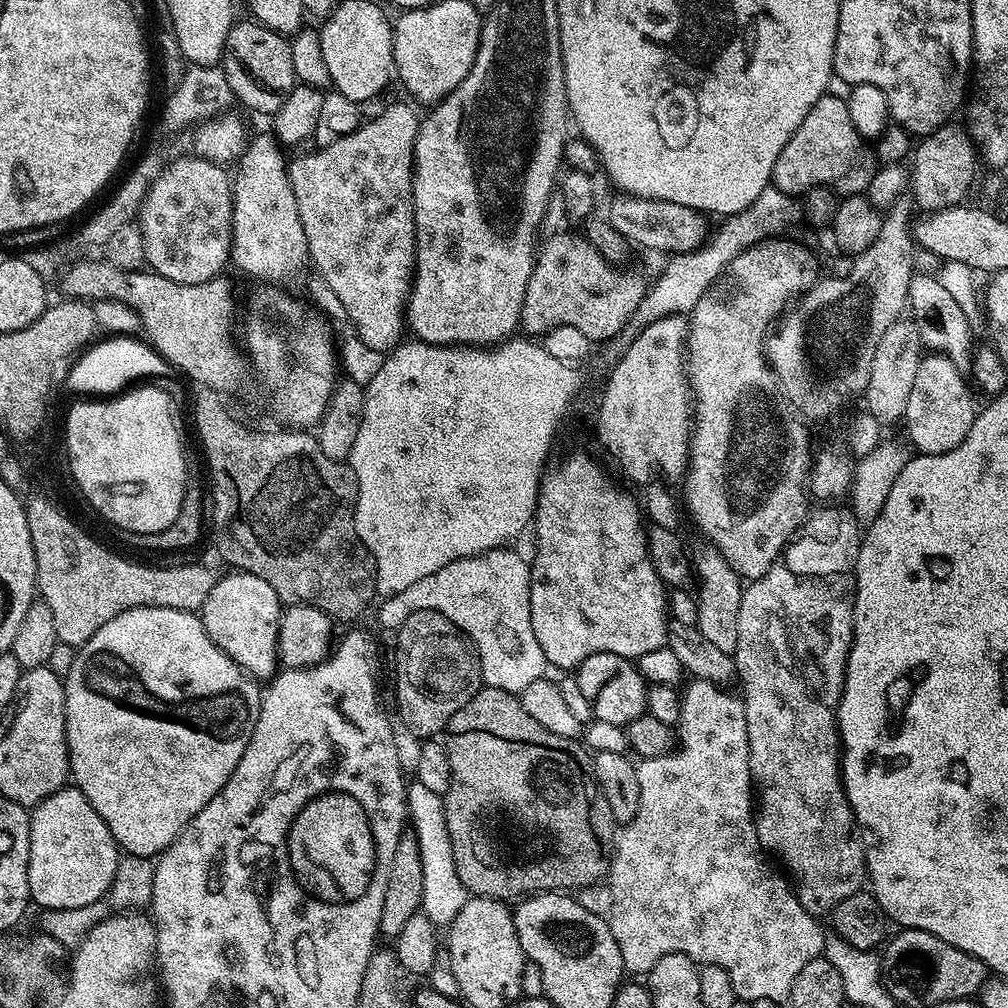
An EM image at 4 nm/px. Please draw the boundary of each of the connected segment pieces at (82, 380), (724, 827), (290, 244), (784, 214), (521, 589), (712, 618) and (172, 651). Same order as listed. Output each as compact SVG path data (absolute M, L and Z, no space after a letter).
M108 336L86 348L73 361L66 381L67 388L85 396L112 396L127 389L136 379L171 373L170 363L155 348L132 336Z
M689 679L680 697L680 723L678 725L678 743L671 752L662 756L650 756L636 764L638 774L638 814L629 824L619 829L620 837L616 840L616 853L610 856L610 875L606 884L612 887L612 916L607 917L610 930L614 934L614 942L618 942L618 950L622 954L625 973L640 972L647 974L658 962L660 956L666 954L684 954L695 960L697 965L713 964L722 966L730 974L730 982L734 982L737 1001L755 1002L757 1000L787 1001L792 995L794 978L802 974L802 968L811 960L821 959L826 935L820 929L821 921L802 906L796 897L793 885L783 880L772 869L773 861L760 846L754 819L754 785L750 774L750 746L746 734L746 714L744 701L727 687L712 681Z
M267 134L268 136L254 135L247 141L247 147L243 154L238 159L238 167L236 176L234 172L234 179L232 180L232 255L230 257L231 263L236 263L236 268L240 272L245 272L248 276L253 276L256 280L269 280L269 285L280 286L283 280L292 280L304 268L304 263L309 263L310 257L308 254L308 243L306 242L306 234L302 230L302 218L298 218L298 202L294 202L294 190L290 186L290 178L288 177L289 161L284 160L285 149L282 147L275 135Z
M769 186L746 206L737 216L730 216L719 221L720 229L711 233L710 239L695 248L692 252L682 252L671 257L672 260L665 268L664 273L657 278L644 293L642 302L638 306L634 317L637 329L644 329L660 318L678 316L691 313L694 306L698 306L698 298L706 294L706 290L720 277L732 259L742 250L760 244L764 240L783 237L791 228L796 228L804 220L804 205L799 199L775 186Z
M511 547L495 548L477 556L467 556L448 563L442 570L420 578L406 590L385 597L377 605L378 620L382 627L397 631L402 622L417 610L438 610L472 639L480 656L480 679L487 687L520 694L526 686L545 675L549 662L534 638L534 626L530 626L530 582L532 570L527 559L523 560Z
M701 543L697 552L690 556L690 564L694 569L694 580L700 589L695 589L696 597L696 622L703 637L716 646L718 650L735 653L738 646L738 610L742 595L742 577L733 570L730 562L722 558L722 554L713 544Z
M135 608L126 610L110 622L106 622L106 626L98 630L98 634L94 634L85 644L80 645L71 670L64 680L64 689L66 690L68 757L72 762L70 776L75 787L79 788L80 793L95 806L96 812L102 818L102 822L106 822L117 845L127 855L149 858L159 857L164 849L169 848L183 832L184 827L204 809L206 802L210 802L210 798L214 798L214 794L222 790L230 774L234 774L252 737L262 699L261 685L208 637L203 619L197 613L173 608Z

